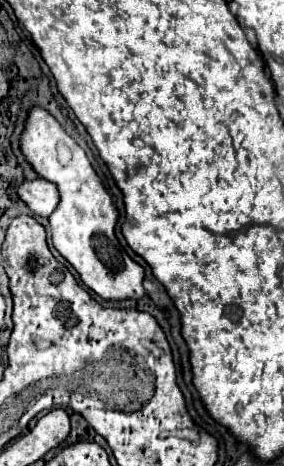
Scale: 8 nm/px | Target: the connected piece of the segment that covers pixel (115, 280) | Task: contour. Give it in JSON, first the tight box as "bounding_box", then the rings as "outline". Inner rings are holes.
{"bounding_box":[19,105,145,301],"outline":[[[33,105],[27,111],[25,129],[19,137],[19,149],[39,177],[57,185],[59,205],[49,215],[53,247],[77,269],[81,281],[99,297],[107,301],[141,299],[145,295],[143,267],[137,265],[115,239],[119,213],[85,151],[65,133],[57,119],[39,105]]]}

